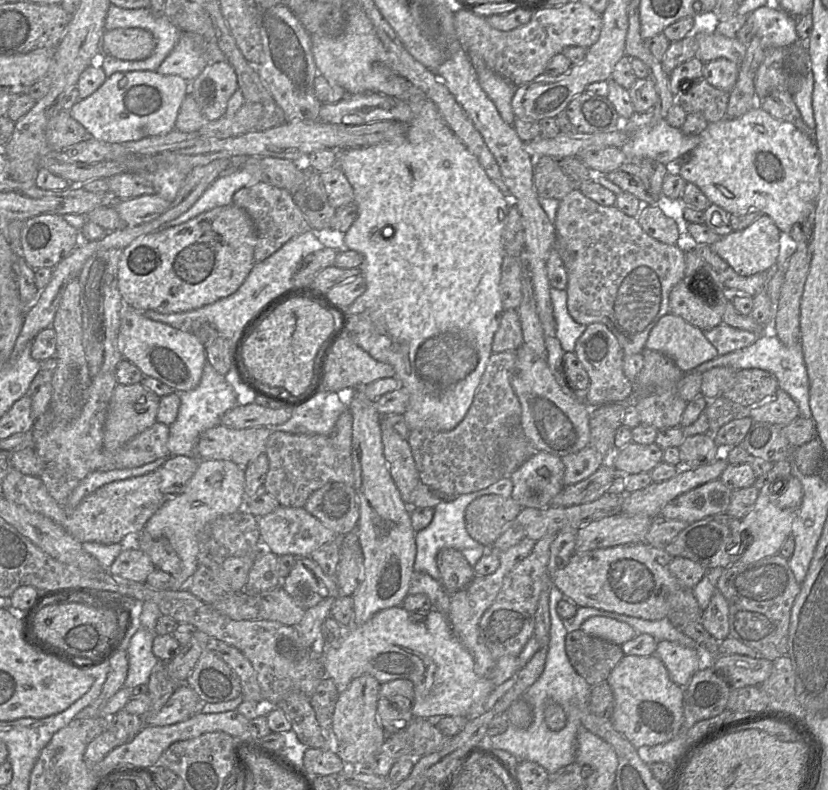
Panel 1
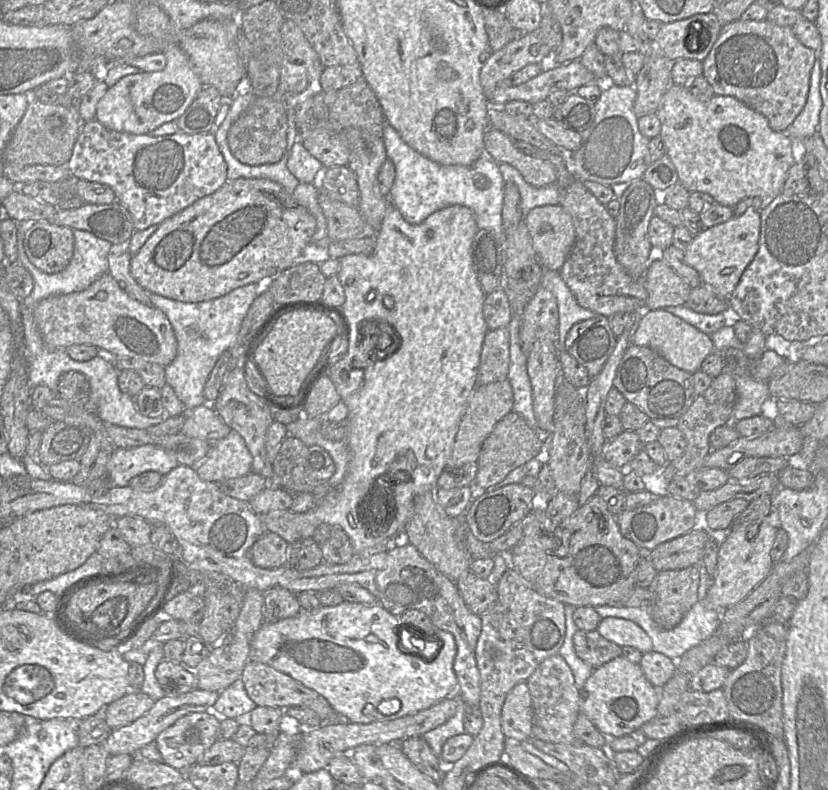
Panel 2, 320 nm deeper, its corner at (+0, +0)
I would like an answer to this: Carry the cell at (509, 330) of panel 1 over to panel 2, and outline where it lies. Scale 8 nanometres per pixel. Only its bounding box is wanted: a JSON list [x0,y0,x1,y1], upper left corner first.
[476,329,509,387]

